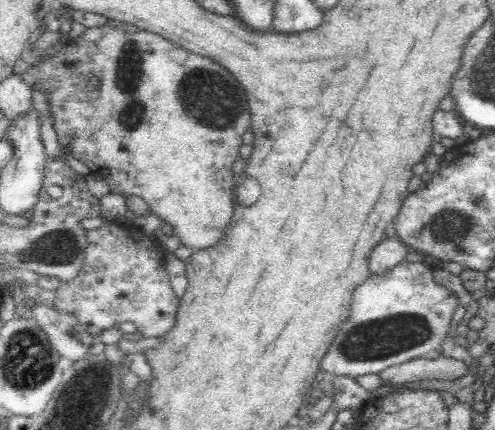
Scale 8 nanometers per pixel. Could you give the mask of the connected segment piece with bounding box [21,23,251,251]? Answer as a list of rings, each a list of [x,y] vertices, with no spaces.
[[[108,23],[99,27],[86,28],[84,31],[83,36],[65,40],[62,48],[54,53],[51,59],[32,60],[30,68],[21,75],[31,91],[38,87],[45,94],[48,105],[51,106],[50,117],[53,118],[52,125],[58,134],[59,145],[61,148],[69,146],[73,156],[88,166],[90,174],[97,175],[108,183],[110,193],[142,198],[150,207],[150,212],[157,214],[163,223],[172,225],[174,234],[179,236],[184,246],[193,251],[214,246],[224,236],[225,228],[231,222],[235,206],[233,193],[237,181],[232,166],[239,158],[238,150],[243,145],[242,136],[251,128],[251,113],[244,88],[231,72],[218,62],[189,52],[158,33],[144,29],[126,32]]]

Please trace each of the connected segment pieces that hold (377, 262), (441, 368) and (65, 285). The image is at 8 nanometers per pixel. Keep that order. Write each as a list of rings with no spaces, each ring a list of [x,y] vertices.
[[[390,230],[370,253],[369,271],[371,274],[382,274],[404,262],[409,251],[408,246],[397,237],[397,233]]]
[[[443,355],[428,360],[425,358],[412,359],[402,364],[381,370],[377,375],[384,383],[405,384],[407,382],[418,382],[420,380],[450,380],[458,379],[468,374],[468,366],[462,360]]]
[[[105,221],[99,228],[86,232],[88,246],[84,250],[84,266],[78,276],[59,282],[54,291],[54,306],[58,312],[74,315],[97,341],[104,330],[114,324],[133,322],[143,337],[165,336],[176,322],[178,295],[171,287],[164,270],[164,250],[154,238],[134,238],[130,230]]]

